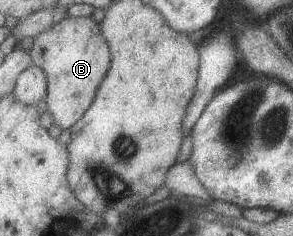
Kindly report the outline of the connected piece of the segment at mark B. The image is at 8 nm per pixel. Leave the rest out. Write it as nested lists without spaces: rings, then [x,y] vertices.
[[[69,16],[35,38],[32,48],[35,65],[46,69],[50,78],[47,95],[48,111],[56,125],[69,129],[85,116],[95,99],[95,93],[111,67],[109,45],[101,35],[100,23],[91,16]]]

